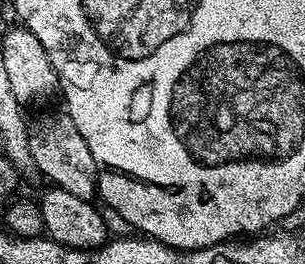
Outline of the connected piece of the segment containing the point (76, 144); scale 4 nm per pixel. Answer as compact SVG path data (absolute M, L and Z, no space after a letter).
M63 110L52 111L49 115L40 115L28 124L28 148L32 158L32 166L41 171L51 186L66 189L66 193L74 193L74 197L92 201L97 198L96 162L90 153L90 145L86 145L86 137L78 133L78 125Z

